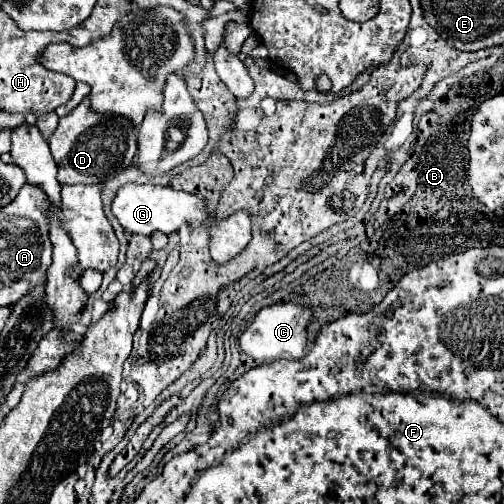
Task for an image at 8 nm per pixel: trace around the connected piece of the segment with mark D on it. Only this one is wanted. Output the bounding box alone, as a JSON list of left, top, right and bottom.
[49,99,137,185]

